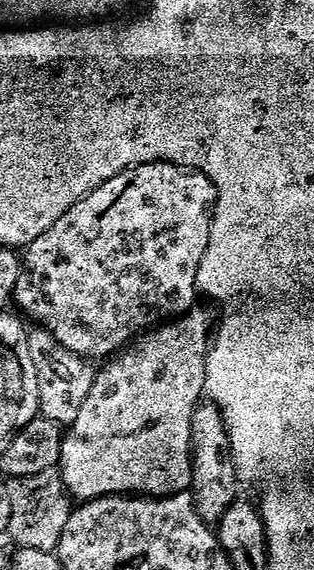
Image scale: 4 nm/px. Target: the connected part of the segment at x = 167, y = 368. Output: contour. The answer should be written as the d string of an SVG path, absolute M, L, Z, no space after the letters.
M195 306L189 316L175 320L173 324L158 329L157 332L147 335L137 346L123 351L113 362L107 363L103 372L99 371L94 378L94 385L88 394L88 402L84 402L84 410L80 410L80 418L69 425L62 442L62 463L60 465L61 483L65 491L75 501L89 502L99 500L102 496L120 496L123 494L145 494L150 498L167 498L175 494L182 494L194 482L194 443L192 442L192 418L196 414L198 405L203 403L206 391L206 355L212 347L212 324L210 316L202 309Z

